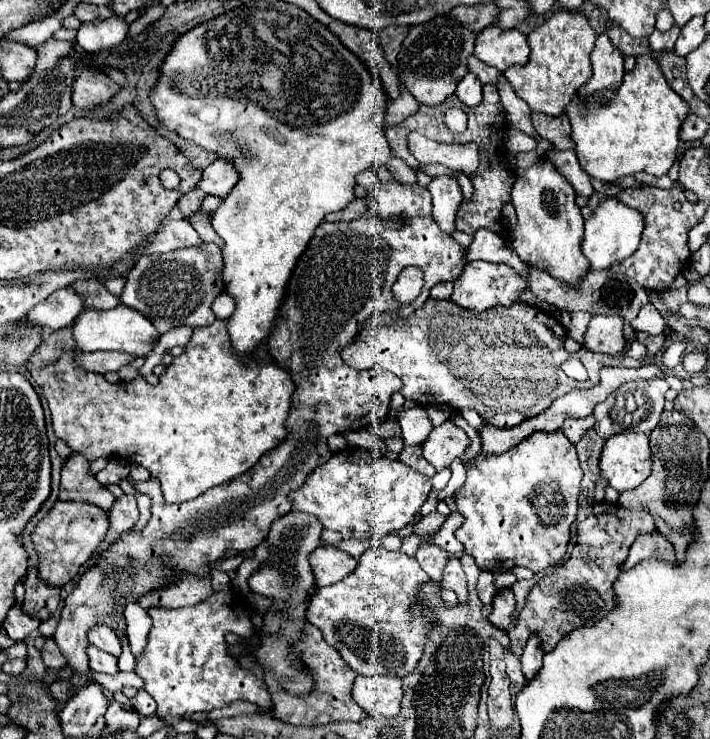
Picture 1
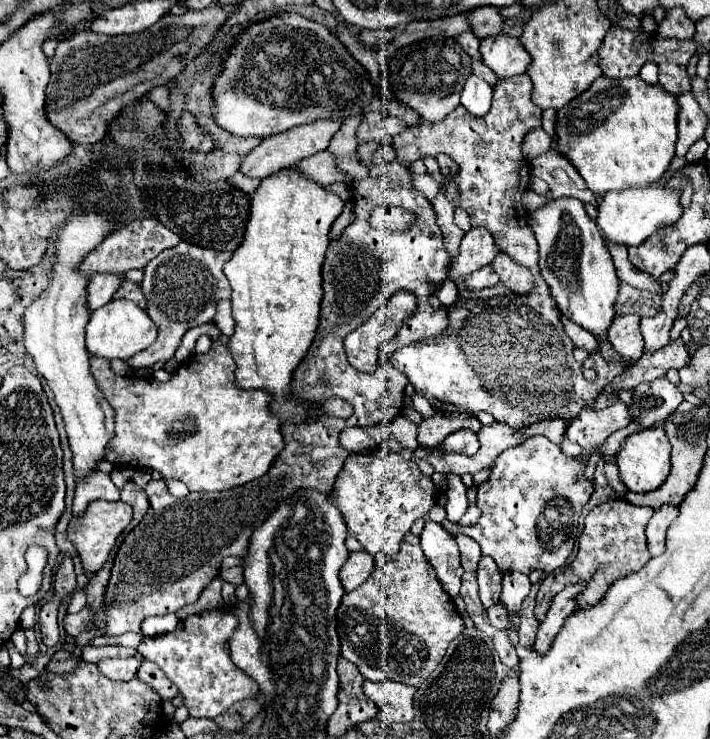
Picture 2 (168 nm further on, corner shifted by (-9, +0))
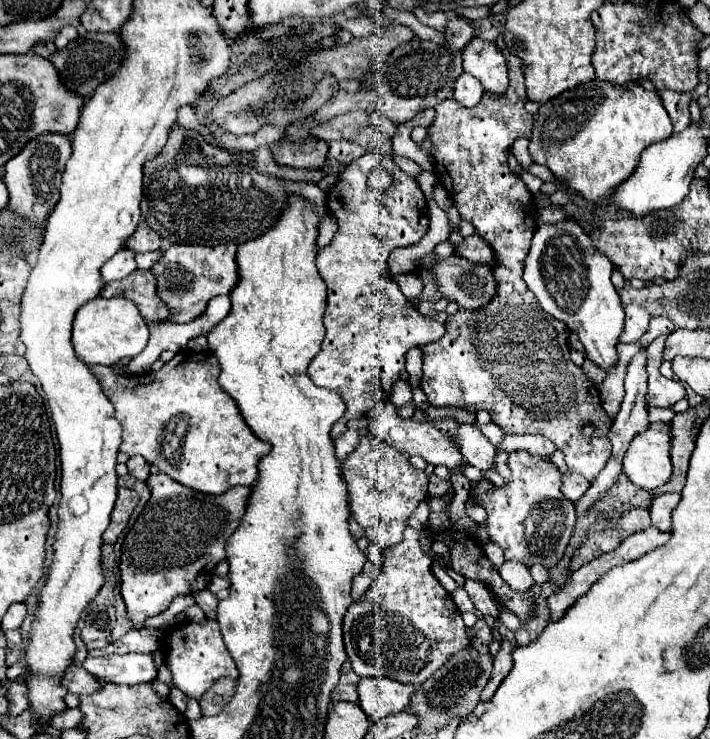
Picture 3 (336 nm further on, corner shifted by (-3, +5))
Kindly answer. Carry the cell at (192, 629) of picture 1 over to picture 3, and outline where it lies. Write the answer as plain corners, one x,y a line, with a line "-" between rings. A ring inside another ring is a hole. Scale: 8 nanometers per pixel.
206,620
202,624
180,624
176,628
172,628
172,632
168,634
168,664
172,670
172,682
176,684
176,688
180,688
182,692
186,692
192,698
200,698
218,678
228,676
232,680
238,678
238,670
236,664
228,652
228,648
224,646
222,640
222,632
218,622

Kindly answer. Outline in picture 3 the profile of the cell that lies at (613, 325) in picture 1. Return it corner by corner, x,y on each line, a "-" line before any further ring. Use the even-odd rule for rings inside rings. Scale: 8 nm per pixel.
628,304
624,312
626,312
626,328
624,334
620,336
620,342
636,342
648,330
652,316
642,306
636,304

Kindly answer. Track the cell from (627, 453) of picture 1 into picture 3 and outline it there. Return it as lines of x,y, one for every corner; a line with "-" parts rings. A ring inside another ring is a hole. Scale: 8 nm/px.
660,422
632,438
624,456
624,474
638,488
654,490
670,480
670,436
670,424

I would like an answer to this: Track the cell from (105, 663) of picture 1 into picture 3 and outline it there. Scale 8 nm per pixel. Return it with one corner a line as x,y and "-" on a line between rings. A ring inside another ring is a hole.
112,654
112,656
88,656
84,668
104,682
114,684
144,684
158,676
152,654

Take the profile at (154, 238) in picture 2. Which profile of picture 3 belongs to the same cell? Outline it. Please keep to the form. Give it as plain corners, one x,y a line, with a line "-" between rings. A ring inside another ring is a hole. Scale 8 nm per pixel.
140,222
136,232
132,234
132,238
128,238
124,246
138,250
138,252
150,252
150,250
160,248
160,244
162,244
162,238
156,232
152,232
144,222

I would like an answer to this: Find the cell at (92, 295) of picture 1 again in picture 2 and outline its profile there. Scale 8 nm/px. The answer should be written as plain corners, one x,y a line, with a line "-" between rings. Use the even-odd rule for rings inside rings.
122,281
122,285
118,287
118,291
114,293
114,299
130,299
130,301
134,301
138,307
146,307
146,299
144,299
144,295
142,295
142,291
140,291
140,285
136,285
136,283
132,283
132,281

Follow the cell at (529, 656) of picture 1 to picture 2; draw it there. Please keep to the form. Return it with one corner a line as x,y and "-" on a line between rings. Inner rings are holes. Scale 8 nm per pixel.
582,583
578,585
572,585
572,587
566,587
564,591
560,591
554,599
552,599
552,607
546,615
546,619
540,623
540,629
538,629
538,635
536,635
536,641
532,645
532,649
536,653
542,653
550,649
556,633
560,631
560,627
564,625
566,617
574,611
576,607
576,595
582,591

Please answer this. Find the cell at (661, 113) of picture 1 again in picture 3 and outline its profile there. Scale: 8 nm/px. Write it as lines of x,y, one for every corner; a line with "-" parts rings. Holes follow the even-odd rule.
592,80
566,90
540,106
538,114
534,116
528,152
536,164
548,166
558,182
578,192
588,202
600,202
606,200
608,194
612,194
612,190
616,190
616,186
620,186
620,182
632,174
632,170
636,170
640,152
644,148
668,138
670,134
672,122
658,92
646,92
640,84
634,82
626,86
608,86
604,82

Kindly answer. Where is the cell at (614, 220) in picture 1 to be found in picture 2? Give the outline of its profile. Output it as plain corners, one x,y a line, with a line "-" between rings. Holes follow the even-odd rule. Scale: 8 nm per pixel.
656,185
626,189
626,191
610,191
604,195
604,201
598,209
600,213
596,225
600,227
604,239
608,243
624,245
624,247
638,247
638,243
646,241
660,227
672,225
682,215
680,193

